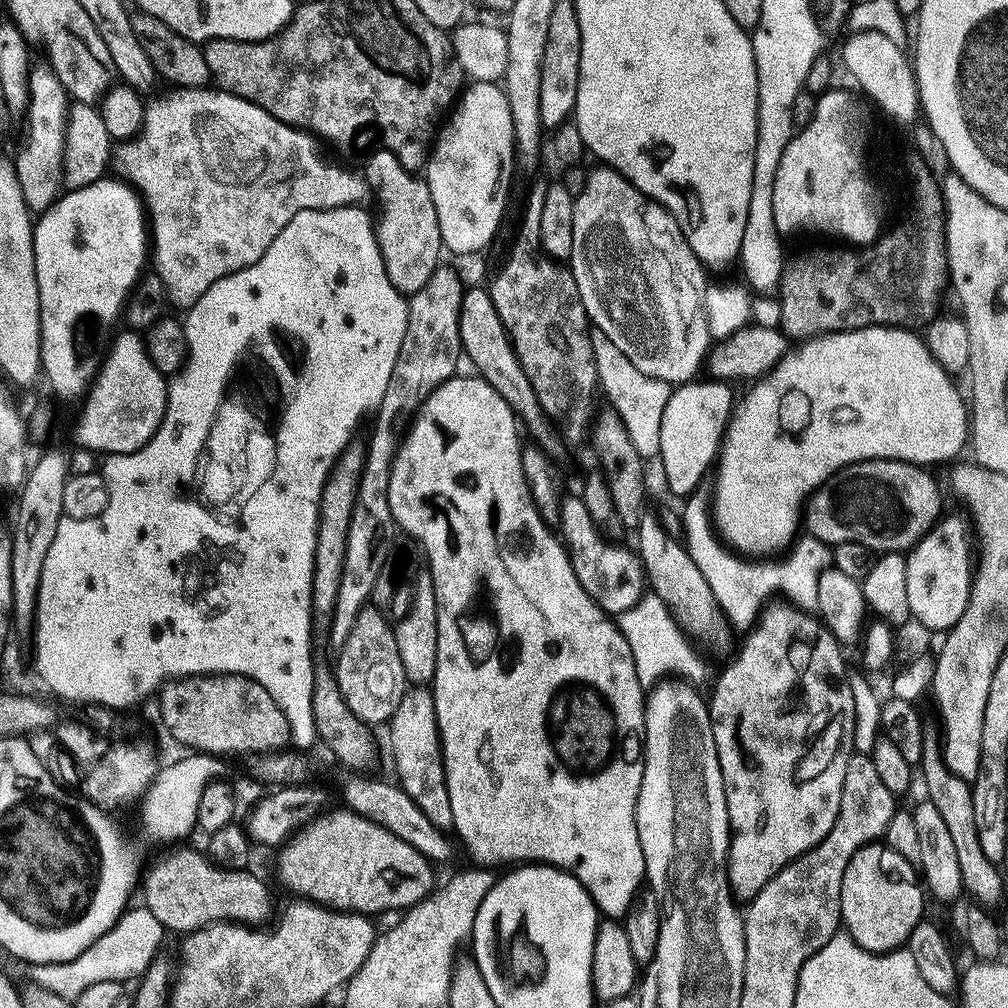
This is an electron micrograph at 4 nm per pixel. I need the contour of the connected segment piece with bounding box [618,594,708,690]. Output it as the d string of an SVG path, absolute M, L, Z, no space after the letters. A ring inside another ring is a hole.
M655 594L645 595L638 606L634 606L634 610L619 616L618 627L626 642L630 642L638 678L645 690L652 690L669 678L679 678L696 686L707 678L708 668L704 665L703 658L696 653L697 645L673 618L672 611L666 606L666 602L662 602L662 598Z

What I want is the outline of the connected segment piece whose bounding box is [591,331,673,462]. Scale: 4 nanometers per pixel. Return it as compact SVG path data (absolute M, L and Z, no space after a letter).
M593 331L591 337L596 355L598 384L603 395L604 392L608 395L613 411L619 413L622 418L622 422L630 434L630 442L634 442L634 448L638 450L638 454L646 462L655 461L660 455L660 443L662 442L662 414L666 414L666 402L670 402L673 389L666 382L646 378L646 374L642 374L642 370L638 370L634 366L634 362L630 362L630 358L626 358L626 354L622 354L622 350L618 350L618 346L614 346L614 342L610 342L610 338L606 338L604 332Z

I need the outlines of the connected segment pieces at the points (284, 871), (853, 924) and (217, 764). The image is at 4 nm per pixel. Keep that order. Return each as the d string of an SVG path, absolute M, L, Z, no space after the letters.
M333 810L325 811L323 814L316 817L312 823L308 824L292 837L287 844L279 849L280 857L276 860L276 876L280 879L280 884L288 892L293 892L293 897L303 898L305 901L313 904L323 904L325 908L331 908L338 912L354 912L361 916L376 918L379 912L397 912L403 913L410 908L417 908L418 905L428 899L437 891L436 872L431 860L428 860L422 854L418 854L418 850L414 850L414 846L410 846L410 842L402 842L402 838L398 838L394 834L390 834L390 830L386 830L382 826L378 826L374 822L370 822L366 818L362 818L351 810L343 810L344 812L332 812Z
M876 842L863 844L850 858L846 878L842 878L840 914L847 935L852 936L862 950L887 954L903 949L915 928L925 919L926 892L918 883L917 869L905 855L892 849L887 842L881 843L881 848L878 845Z
M188 754L185 760L166 767L159 773L149 791L139 805L140 820L144 823L144 832L152 840L161 840L168 846L175 845L175 840L184 840L191 832L197 831L198 802L208 784L219 781L224 775L223 759L207 754Z

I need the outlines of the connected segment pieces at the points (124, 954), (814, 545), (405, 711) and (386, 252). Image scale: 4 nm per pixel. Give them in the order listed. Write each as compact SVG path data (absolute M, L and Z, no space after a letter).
M148 907L135 908L129 909L111 931L70 963L35 965L31 969L31 983L61 996L63 1000L75 1000L92 986L110 982L126 984L132 978L136 980L142 977L155 961L166 931Z
M700 485L687 497L685 504L684 530L688 553L703 578L709 583L710 590L714 590L714 598L733 629L755 628L756 621L771 601L773 592L791 596L803 609L817 611L819 576L827 569L830 560L828 545L800 538L790 558L782 562L753 562L733 551L718 535L712 517L714 494L707 485Z
M409 691L390 722L391 728L392 756L396 759L400 787L406 794L410 794L413 802L435 824L447 825L450 820L450 794L446 790L444 753L440 751L440 727L436 721L436 707L431 691Z
M387 150L369 158L366 179L374 196L380 199L381 216L375 226L378 246L386 262L386 274L390 274L390 282L394 282L405 298L416 296L442 267L440 255L446 252L430 186L427 179L406 170L396 155Z

